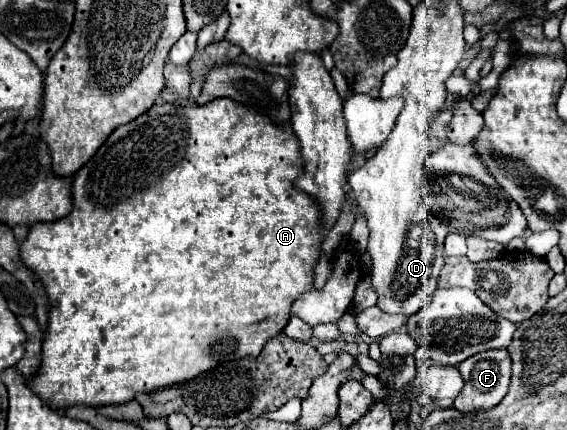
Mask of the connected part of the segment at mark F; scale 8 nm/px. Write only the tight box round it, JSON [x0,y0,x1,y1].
[455,351,511,413]

